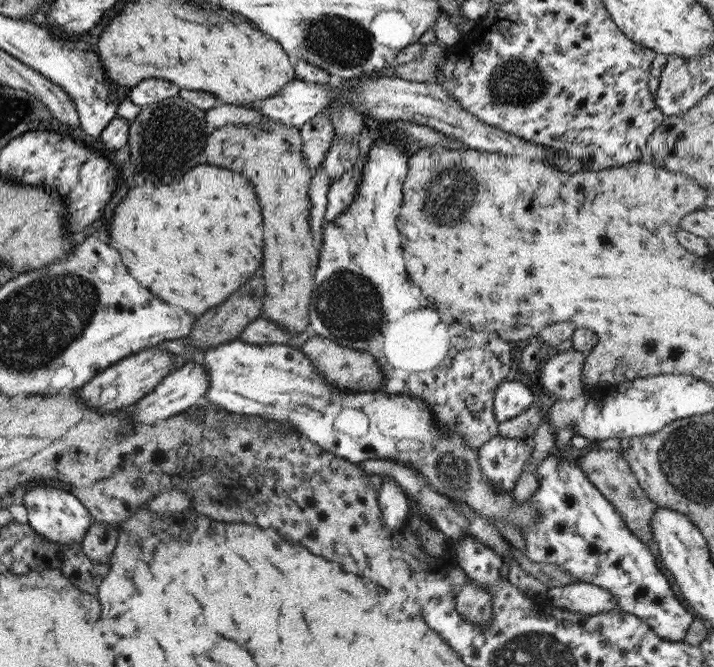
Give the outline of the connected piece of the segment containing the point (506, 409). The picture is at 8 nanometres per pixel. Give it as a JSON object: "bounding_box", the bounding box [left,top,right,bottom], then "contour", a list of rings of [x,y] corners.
{"bounding_box":[492,380,533,424],"contour":[[[520,380],[501,382],[494,391],[492,399],[493,414],[499,424],[509,420],[524,410],[531,408],[533,396]]]}

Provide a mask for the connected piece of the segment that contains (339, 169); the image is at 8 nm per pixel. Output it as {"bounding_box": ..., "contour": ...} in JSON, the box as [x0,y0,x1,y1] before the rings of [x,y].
{"bounding_box":[320,136,358,182],"contour":[[[333,136],[333,142],[331,142],[331,146],[325,154],[324,162],[320,166],[323,167],[333,182],[333,180],[337,180],[337,176],[352,171],[358,155],[357,143],[339,140],[337,136]]]}

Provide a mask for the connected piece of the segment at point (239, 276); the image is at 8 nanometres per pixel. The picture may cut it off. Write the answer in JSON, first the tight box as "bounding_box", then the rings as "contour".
{"bounding_box":[107,166,263,317],"contour":[[[195,166],[177,184],[171,186],[137,186],[131,188],[123,200],[112,209],[107,228],[111,242],[119,252],[129,274],[159,300],[179,306],[187,316],[200,317],[203,312],[221,304],[231,292],[243,286],[259,268],[263,258],[261,210],[253,194],[253,186],[237,172],[217,166]]]}

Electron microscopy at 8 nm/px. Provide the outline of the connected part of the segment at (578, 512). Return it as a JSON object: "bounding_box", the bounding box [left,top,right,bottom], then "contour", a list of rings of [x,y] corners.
{"bounding_box":[520,453,693,642],"contour":[[[551,453],[539,459],[535,466],[538,487],[528,500],[535,510],[537,517],[520,532],[525,546],[525,558],[531,562],[555,564],[563,572],[573,576],[573,583],[589,583],[609,592],[615,606],[621,612],[636,616],[662,639],[681,642],[693,616],[675,598],[667,578],[655,566],[655,560],[647,546],[625,526],[618,512],[602,496],[602,494],[585,478],[583,471],[576,461],[576,454],[569,457]]]}

